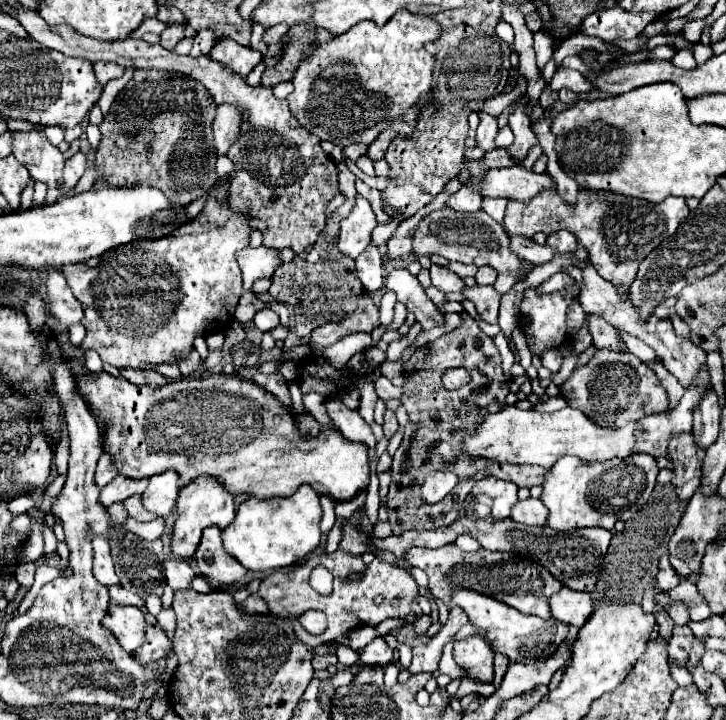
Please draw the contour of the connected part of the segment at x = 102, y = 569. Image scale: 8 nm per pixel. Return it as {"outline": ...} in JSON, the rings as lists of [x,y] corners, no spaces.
{"outline":[[[92,538],[92,550],[94,550],[94,578],[104,584],[104,586],[110,586],[110,584],[118,584],[118,576],[114,572],[114,562],[112,562],[112,556],[110,556],[110,546],[108,546],[108,540],[106,538]]]}

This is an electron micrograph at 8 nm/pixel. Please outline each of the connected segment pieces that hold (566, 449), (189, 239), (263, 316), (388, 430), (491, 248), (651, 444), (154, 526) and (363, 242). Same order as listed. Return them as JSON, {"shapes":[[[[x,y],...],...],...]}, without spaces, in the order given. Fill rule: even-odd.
{"shapes":[[[[506,406],[496,414],[488,414],[484,422],[476,426],[476,432],[464,438],[462,452],[468,458],[488,458],[508,464],[538,464],[544,470],[550,470],[556,460],[566,454],[576,456],[582,462],[606,462],[614,456],[624,458],[636,444],[634,428],[636,422],[630,422],[618,430],[600,428],[590,418],[586,418],[586,414],[580,414],[580,410],[570,406],[552,414]]],[[[230,176],[218,180],[216,188],[208,194],[208,200],[202,212],[184,226],[176,228],[172,238],[160,240],[136,240],[122,244],[114,250],[102,254],[102,262],[96,268],[88,264],[70,264],[62,272],[84,308],[82,324],[86,326],[86,338],[82,350],[96,350],[102,362],[114,364],[118,368],[144,368],[152,370],[158,364],[176,364],[174,358],[188,354],[192,342],[198,334],[206,336],[210,332],[224,330],[232,318],[236,304],[242,294],[242,274],[234,252],[244,246],[250,246],[250,214],[234,212],[228,206],[230,194]],[[218,188],[226,190],[224,198],[218,198]]],[[[262,308],[254,316],[254,324],[262,332],[268,332],[268,330],[274,330],[280,324],[280,320],[278,320],[278,314],[272,308]]],[[[386,410],[386,414],[384,414],[384,436],[386,438],[392,438],[394,436],[394,432],[398,430],[398,422],[396,422],[396,416],[394,416],[394,412],[390,412],[390,410]]],[[[442,208],[436,212],[430,212],[422,218],[418,224],[414,238],[412,238],[412,254],[418,256],[444,256],[448,260],[456,260],[462,264],[476,264],[476,266],[492,266],[498,270],[498,280],[494,288],[500,294],[506,294],[516,284],[516,272],[520,270],[522,260],[510,250],[510,240],[502,224],[498,224],[492,216],[488,216],[484,210],[468,214],[468,212],[454,212],[450,208]]],[[[708,370],[700,372],[696,378],[696,386],[686,390],[682,402],[672,412],[644,416],[640,420],[640,430],[644,430],[644,442],[640,442],[640,452],[648,452],[650,456],[666,456],[668,442],[674,434],[692,430],[692,412],[706,392],[706,382],[710,380]]],[[[128,518],[126,520],[126,526],[122,526],[122,528],[118,528],[118,538],[122,538],[120,534],[128,528],[130,532],[134,532],[134,534],[138,534],[140,538],[146,538],[146,540],[156,540],[156,538],[160,538],[162,534],[164,534],[164,526],[166,526],[166,522],[162,520],[162,518],[154,518],[152,522],[148,522],[148,524],[140,524],[140,522],[136,522],[134,518]]],[[[356,196],[356,204],[350,212],[348,218],[342,220],[340,224],[340,240],[338,248],[342,254],[356,258],[364,248],[370,244],[370,234],[376,226],[376,216],[372,212],[372,206],[366,198]]]]}

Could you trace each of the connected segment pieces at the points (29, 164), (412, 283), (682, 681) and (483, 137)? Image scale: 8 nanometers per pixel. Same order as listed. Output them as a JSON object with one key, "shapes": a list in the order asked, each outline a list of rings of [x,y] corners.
{"shapes":[[[[14,132],[12,134],[12,154],[20,164],[24,164],[34,180],[42,180],[52,186],[52,202],[60,196],[64,158],[56,146],[52,146],[44,132]]],[[[392,270],[386,280],[386,288],[396,292],[398,302],[402,302],[416,316],[424,330],[430,330],[444,322],[442,314],[436,312],[436,306],[428,300],[426,292],[422,290],[418,278],[412,276],[408,270]]],[[[672,666],[670,672],[672,672],[672,678],[678,682],[678,686],[690,686],[690,684],[694,684],[694,680],[692,680],[692,676],[690,676],[690,672],[686,668]]],[[[480,112],[480,126],[476,130],[476,142],[478,148],[482,148],[484,152],[494,150],[494,138],[498,134],[498,118],[488,114],[488,112]]]]}

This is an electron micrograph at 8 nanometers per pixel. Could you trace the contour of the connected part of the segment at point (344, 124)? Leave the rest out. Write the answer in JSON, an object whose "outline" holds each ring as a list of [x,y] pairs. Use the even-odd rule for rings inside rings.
{"outline":[[[400,10],[382,28],[372,22],[358,22],[346,34],[334,36],[334,40],[328,44],[320,44],[310,54],[310,58],[306,58],[298,66],[292,78],[294,90],[288,96],[290,112],[308,132],[340,148],[350,144],[372,144],[382,130],[386,130],[394,120],[398,120],[402,112],[418,104],[422,96],[426,98],[426,104],[432,102],[434,58],[424,50],[424,44],[428,40],[436,40],[438,36],[440,24],[434,18],[412,14],[408,10]]]}

